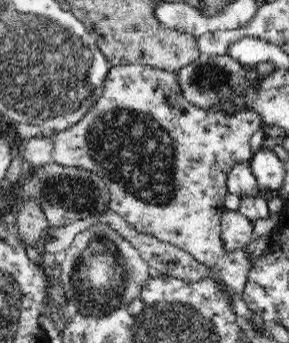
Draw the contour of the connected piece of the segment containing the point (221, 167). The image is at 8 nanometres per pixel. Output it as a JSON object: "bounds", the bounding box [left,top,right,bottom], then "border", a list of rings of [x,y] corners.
{"bounds":[50,64,263,291],"border":[[[139,64],[111,66],[109,70],[110,82],[106,82],[102,102],[98,102],[98,106],[89,110],[76,125],[56,132],[56,140],[50,144],[53,162],[98,174],[107,184],[110,211],[122,217],[132,229],[151,234],[188,252],[228,287],[241,291],[257,260],[246,248],[226,253],[225,240],[221,238],[221,217],[227,212],[228,172],[235,164],[251,160],[250,138],[263,126],[262,117],[251,110],[228,116],[218,110],[194,105],[186,99],[180,77],[174,71]]]}

